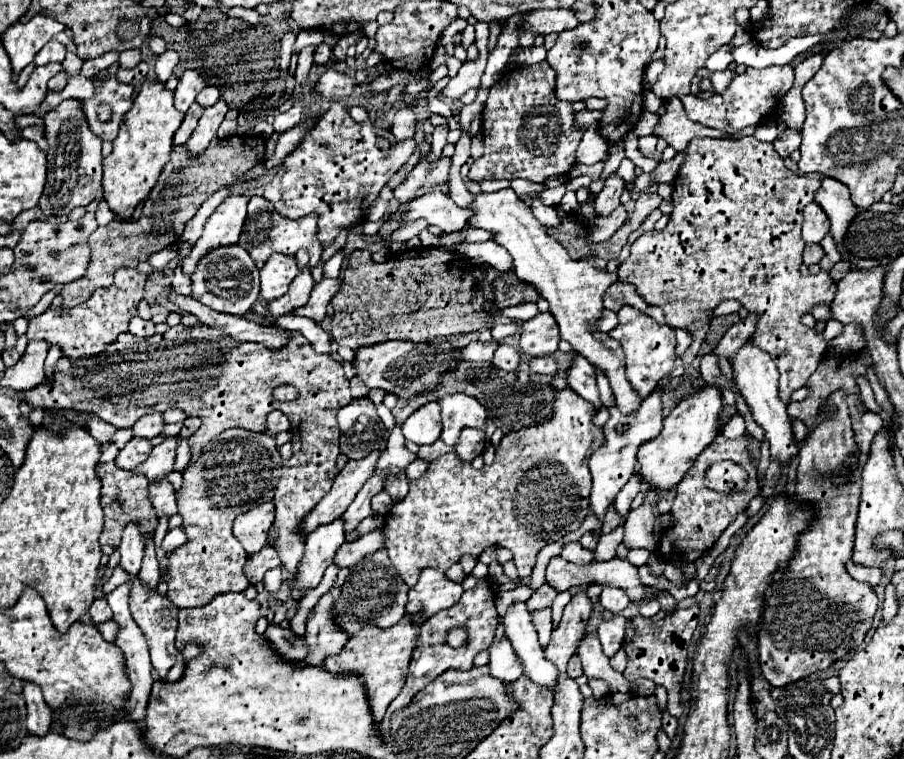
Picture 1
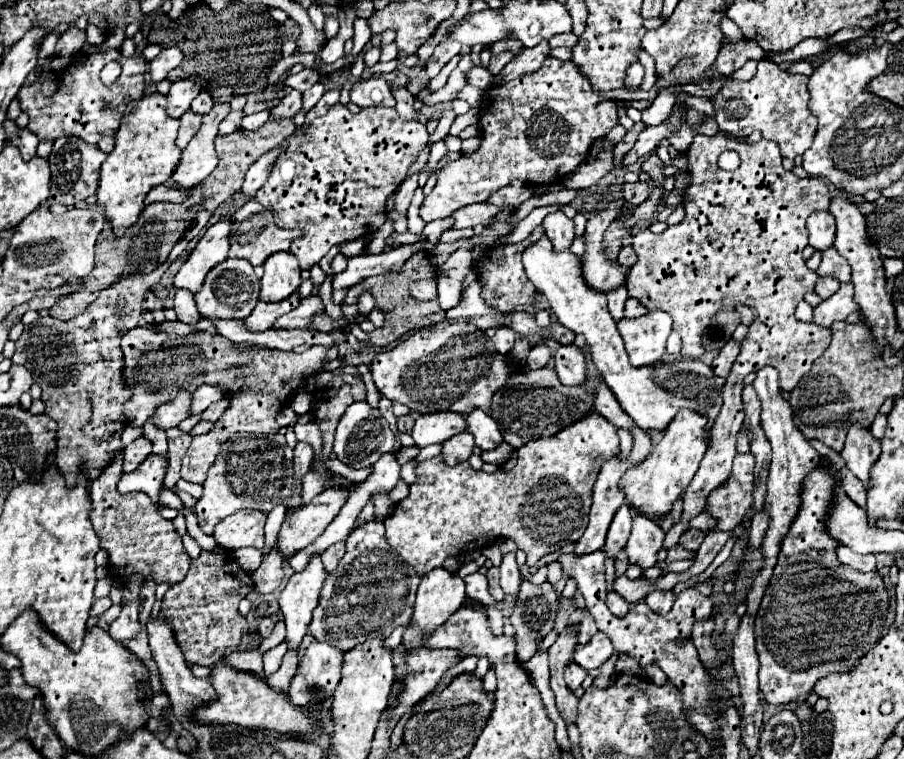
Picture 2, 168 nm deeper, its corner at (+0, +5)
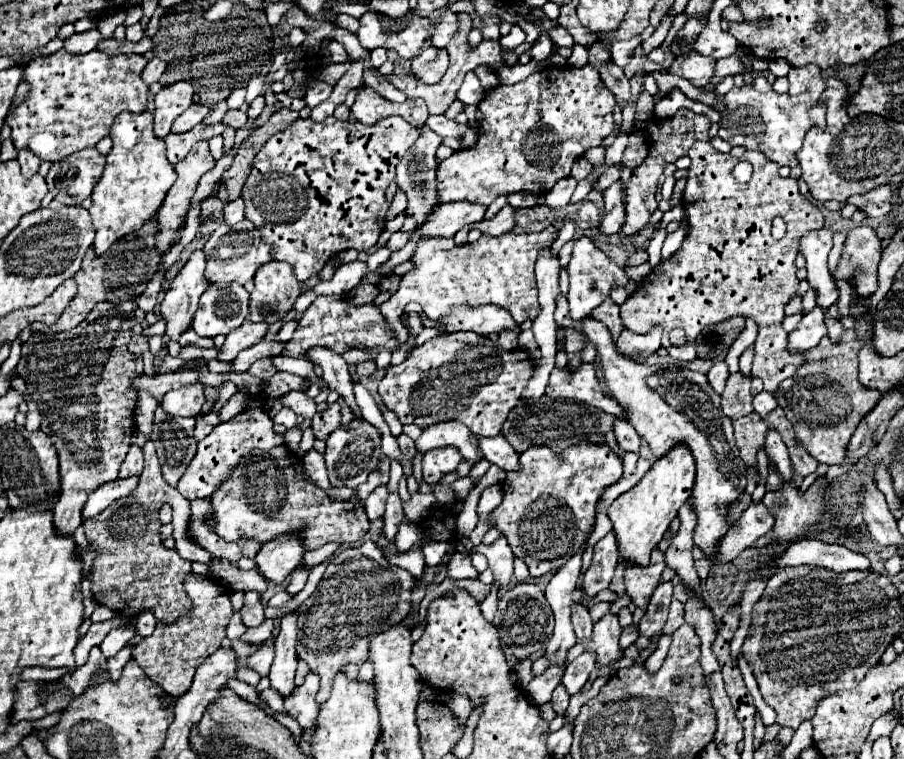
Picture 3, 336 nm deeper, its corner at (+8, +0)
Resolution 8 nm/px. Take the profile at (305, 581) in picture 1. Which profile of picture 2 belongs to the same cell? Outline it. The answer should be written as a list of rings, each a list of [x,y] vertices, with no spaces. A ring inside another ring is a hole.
[[[313,556],[311,564],[301,574],[293,574],[279,594],[279,606],[287,624],[289,650],[297,650],[309,630],[311,612],[319,602],[325,576],[327,572],[323,570],[321,556]]]

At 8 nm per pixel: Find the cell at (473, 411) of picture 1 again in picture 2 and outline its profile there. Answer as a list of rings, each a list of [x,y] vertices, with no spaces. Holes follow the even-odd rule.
[[[473,410],[465,416],[465,420],[469,424],[469,432],[475,436],[475,444],[481,450],[495,450],[503,442],[497,422],[483,410]]]

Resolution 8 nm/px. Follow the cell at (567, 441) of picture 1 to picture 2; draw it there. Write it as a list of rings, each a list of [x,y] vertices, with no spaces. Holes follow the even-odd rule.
[[[593,412],[551,438],[517,448],[493,474],[475,472],[469,462],[451,468],[435,456],[417,466],[419,482],[411,484],[409,496],[383,520],[387,542],[419,576],[439,568],[447,556],[481,550],[495,538],[511,538],[527,554],[527,564],[535,566],[545,554],[579,542],[589,522],[593,484],[603,466],[597,460],[617,454],[617,428]]]

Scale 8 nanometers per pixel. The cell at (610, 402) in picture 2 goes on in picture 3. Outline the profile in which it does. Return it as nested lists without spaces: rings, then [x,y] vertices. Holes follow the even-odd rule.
[[[617,417],[613,423],[613,431],[615,431],[615,439],[623,451],[635,451],[635,453],[639,451],[641,439],[639,439],[637,431],[633,431],[633,427],[629,427],[629,423],[625,419]]]

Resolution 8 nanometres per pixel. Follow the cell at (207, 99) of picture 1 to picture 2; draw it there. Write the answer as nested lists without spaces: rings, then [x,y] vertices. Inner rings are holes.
[[[201,90],[199,92],[199,96],[193,100],[193,104],[191,104],[191,110],[195,112],[195,114],[207,114],[209,110],[213,108],[213,98],[205,92],[205,90]]]

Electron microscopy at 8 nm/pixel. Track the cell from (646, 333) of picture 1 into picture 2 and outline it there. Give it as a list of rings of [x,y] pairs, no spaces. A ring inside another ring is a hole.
[[[653,310],[641,318],[623,318],[617,330],[625,340],[629,362],[645,366],[663,356],[667,336],[671,334],[671,318],[661,310]]]

